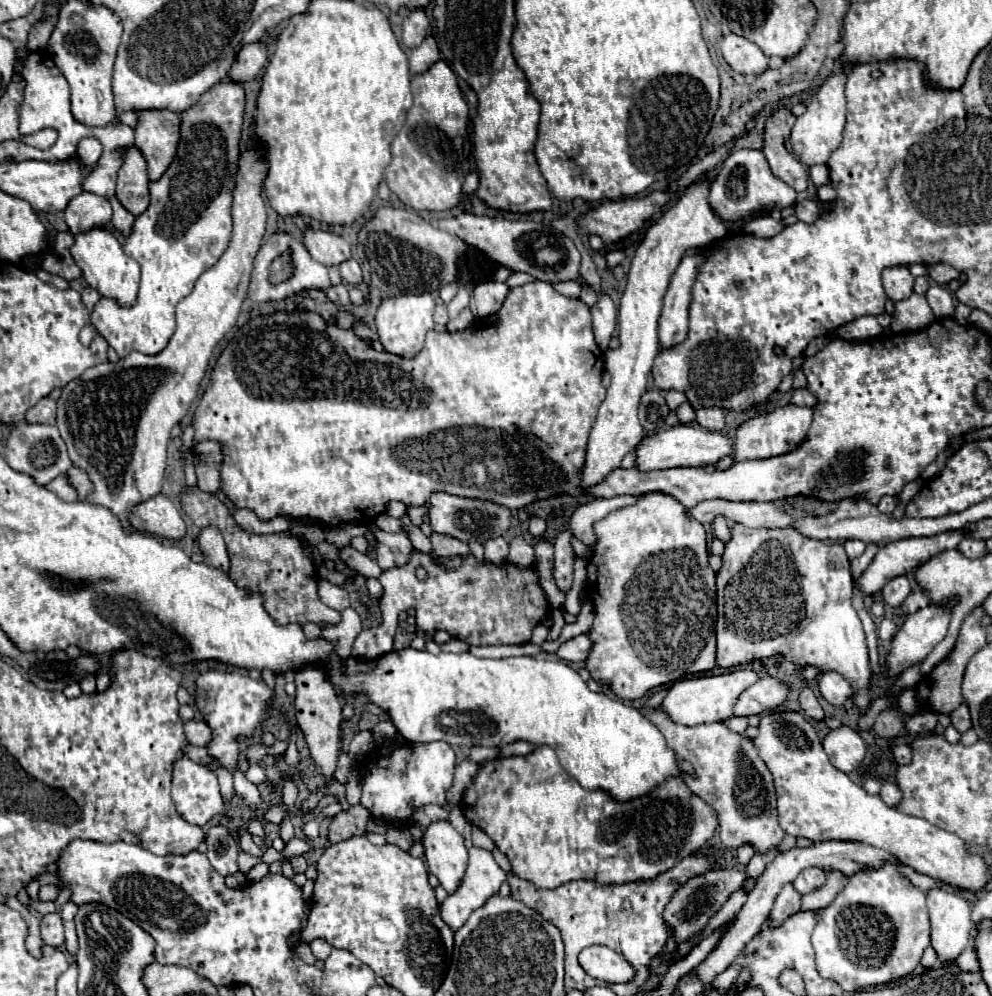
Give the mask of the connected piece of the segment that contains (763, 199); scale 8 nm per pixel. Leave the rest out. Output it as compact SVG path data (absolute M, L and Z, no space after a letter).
M734 150L718 170L716 180L710 186L710 206L726 222L736 222L748 218L752 212L762 208L788 208L796 202L796 190L782 180L778 180L760 150Z

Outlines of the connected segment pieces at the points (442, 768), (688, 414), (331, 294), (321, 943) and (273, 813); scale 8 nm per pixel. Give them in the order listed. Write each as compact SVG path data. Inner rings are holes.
M446 742L430 744L404 744L390 756L372 754L366 760L368 774L364 776L362 806L370 810L372 818L382 822L410 822L414 808L424 804L446 804L446 790L452 786L456 756Z
M688 402L682 404L680 408L676 408L676 414L678 414L678 420L680 420L682 424L690 424L690 422L696 420L696 412L694 412L694 408L692 408Z
M338 284L338 286L330 286L328 290L324 290L326 292L326 298L330 300L330 302L334 302L334 304L338 304L338 306L344 306L344 304L348 304L350 300L348 300L348 288L344 286L344 284Z
M314 940L310 944L310 948L312 948L316 960L326 960L330 956L330 952L332 952L332 946L326 940Z
M274 804L274 806L270 806L270 808L264 812L264 820L266 820L266 822L276 822L276 824L280 824L282 818L284 818L284 808L282 808L280 804Z

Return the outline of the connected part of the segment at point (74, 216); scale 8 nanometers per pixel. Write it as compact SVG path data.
M82 192L64 210L66 224L72 234L90 232L94 228L108 228L112 222L112 206L106 198Z

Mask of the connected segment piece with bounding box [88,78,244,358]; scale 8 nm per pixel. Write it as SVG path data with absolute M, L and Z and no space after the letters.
M224 78L216 86L212 86L202 98L180 114L180 142L178 152L168 170L160 180L150 182L150 206L144 214L140 214L134 222L132 234L124 244L124 254L132 256L142 268L142 280L138 290L138 302L132 308L122 308L114 300L100 298L90 316L88 328L96 330L108 346L116 350L120 358L138 350L142 354L158 354L162 352L172 334L174 334L174 308L176 304L190 294L198 276L216 264L216 260L224 254L230 234L232 234L232 196L238 178L238 158L240 158L240 132L242 132L242 116L244 116L244 88L240 82Z

